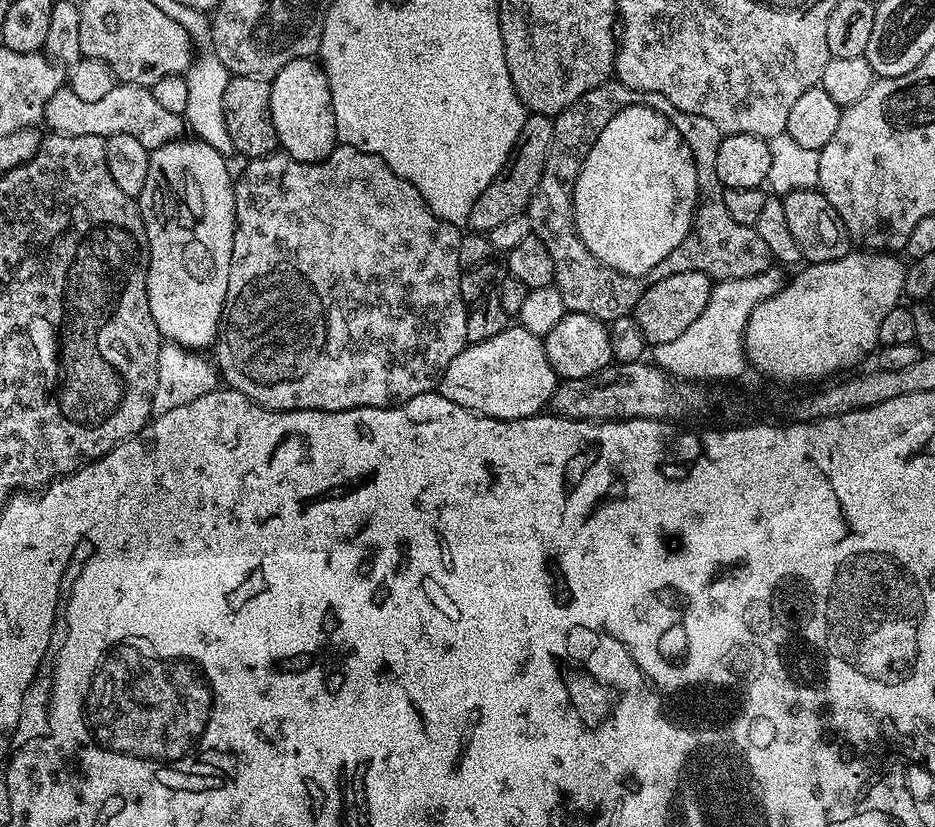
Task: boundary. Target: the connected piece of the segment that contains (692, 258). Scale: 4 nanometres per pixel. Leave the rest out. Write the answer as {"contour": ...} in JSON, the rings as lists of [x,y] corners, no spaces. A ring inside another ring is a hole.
{"contour":[[[619,82],[600,84],[597,88],[590,89],[585,96],[578,98],[578,102],[555,116],[546,166],[542,170],[542,179],[534,190],[532,201],[528,203],[526,215],[532,227],[532,235],[542,238],[546,250],[550,250],[550,259],[554,261],[554,287],[558,294],[562,294],[562,302],[568,312],[590,314],[594,318],[610,322],[619,316],[633,315],[636,303],[640,301],[644,291],[654,286],[654,282],[670,278],[670,274],[701,272],[715,282],[750,278],[773,267],[770,249],[766,242],[762,242],[762,238],[758,238],[755,228],[742,226],[742,222],[734,222],[734,217],[726,210],[725,186],[718,178],[718,146],[721,139],[722,133],[718,126],[714,126],[714,122],[710,122],[710,118],[686,114],[666,98],[662,98],[662,94],[630,90],[630,86]],[[632,104],[646,106],[662,114],[676,127],[678,134],[682,134],[696,158],[698,190],[703,197],[686,238],[643,278],[622,276],[618,270],[608,268],[601,260],[594,258],[590,250],[586,250],[576,229],[572,205],[574,186],[584,165],[586,149],[598,138],[598,134],[602,134],[602,130],[606,130],[606,122],[610,122],[623,108],[629,108]]]}

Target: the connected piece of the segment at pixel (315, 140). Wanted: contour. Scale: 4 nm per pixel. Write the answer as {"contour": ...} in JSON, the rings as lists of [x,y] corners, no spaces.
{"contour":[[[315,59],[295,60],[276,75],[270,83],[270,114],[274,118],[274,130],[279,147],[298,162],[313,164],[325,160],[338,146],[334,126],[334,106],[330,98],[330,86]]]}

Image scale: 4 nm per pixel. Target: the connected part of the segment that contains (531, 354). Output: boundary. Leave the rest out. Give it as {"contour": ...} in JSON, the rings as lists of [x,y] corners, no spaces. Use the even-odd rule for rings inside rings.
{"contour":[[[509,326],[502,334],[486,338],[486,342],[468,344],[446,366],[440,376],[438,391],[463,408],[480,416],[499,420],[521,420],[543,413],[551,405],[558,377],[546,358],[544,341],[530,330]]]}

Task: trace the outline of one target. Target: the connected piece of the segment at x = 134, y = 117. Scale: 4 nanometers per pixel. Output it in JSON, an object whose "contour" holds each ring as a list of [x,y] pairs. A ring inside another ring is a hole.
{"contour":[[[117,83],[110,94],[98,98],[98,102],[85,102],[79,91],[71,87],[60,88],[50,102],[46,102],[43,123],[49,124],[53,133],[61,136],[81,136],[94,134],[105,138],[114,134],[134,134],[138,142],[148,149],[157,148],[171,140],[181,139],[186,132],[186,121],[183,116],[170,114],[158,102],[154,102],[151,87],[142,84]]]}

